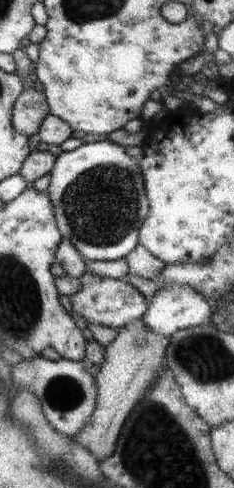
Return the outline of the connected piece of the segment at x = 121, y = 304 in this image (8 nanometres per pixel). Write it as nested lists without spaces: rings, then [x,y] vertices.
[[[95,273],[84,274],[79,280],[82,282],[81,290],[77,291],[77,294],[71,296],[71,304],[73,306],[73,312],[75,314],[83,316],[88,323],[93,324],[105,324],[113,329],[125,327],[137,320],[143,318],[145,312],[147,312],[148,300],[139,292],[139,290],[132,284],[127,283],[115,278],[109,278],[107,276],[100,277]]]

